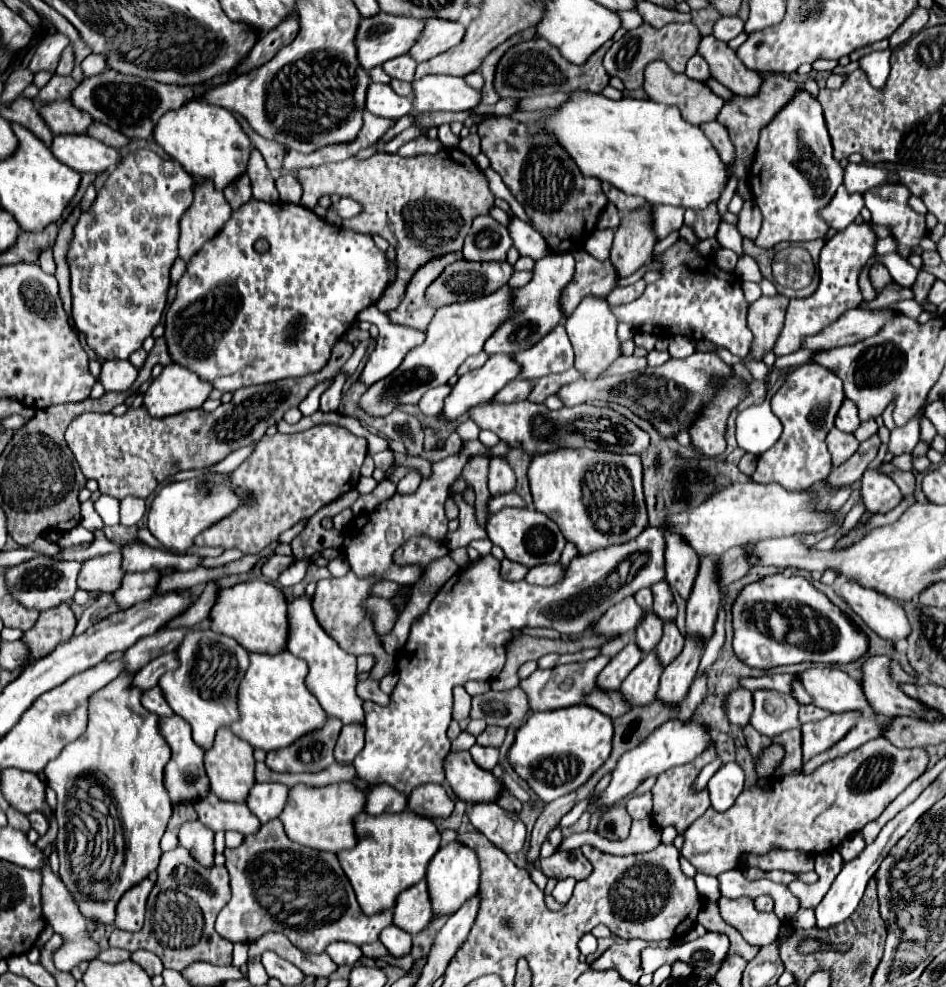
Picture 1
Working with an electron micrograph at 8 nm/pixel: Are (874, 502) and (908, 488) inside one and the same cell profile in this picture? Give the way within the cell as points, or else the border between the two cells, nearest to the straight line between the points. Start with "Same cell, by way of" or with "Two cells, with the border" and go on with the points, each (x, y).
Two cells, with the border (879, 468), (880, 472), (888, 474), (888, 476), (890, 476), (892, 480), (896, 482), (896, 485), (900, 488), (902, 494), (904, 494), (905, 496)

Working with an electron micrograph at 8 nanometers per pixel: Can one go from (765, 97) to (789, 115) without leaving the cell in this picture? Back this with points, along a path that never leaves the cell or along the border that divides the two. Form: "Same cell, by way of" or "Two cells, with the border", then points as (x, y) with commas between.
Two cells, with the border (747, 177), (762, 128), (772, 121), (775, 113), (778, 113), (779, 109), (782, 109), (783, 105), (795, 94), (795, 89), (802, 87)

